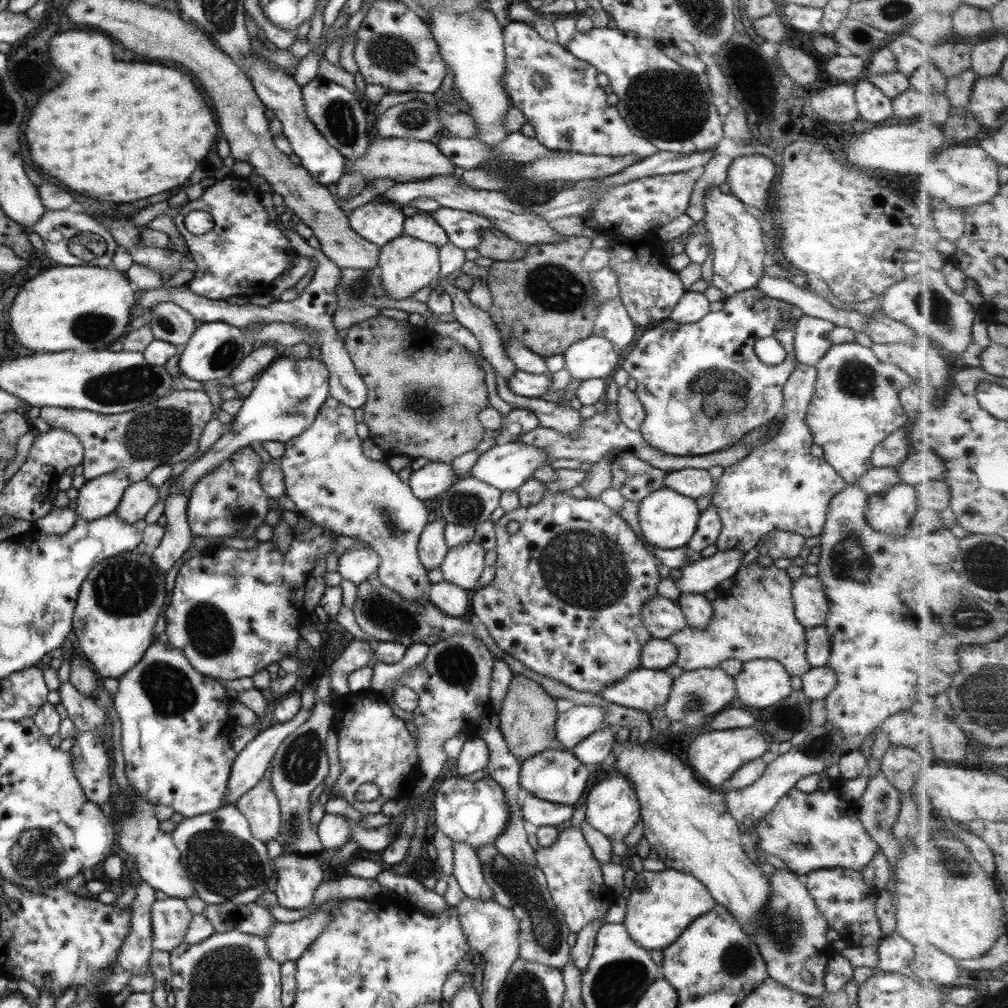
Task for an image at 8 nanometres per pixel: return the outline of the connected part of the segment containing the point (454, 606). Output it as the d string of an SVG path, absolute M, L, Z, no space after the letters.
M439 581L430 584L428 599L441 611L449 616L468 616L469 596L465 589L454 584Z

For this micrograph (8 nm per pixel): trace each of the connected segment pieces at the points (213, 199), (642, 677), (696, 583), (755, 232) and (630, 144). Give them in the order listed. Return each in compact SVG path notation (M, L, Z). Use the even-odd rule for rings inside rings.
M227 174L225 178L205 187L200 197L196 200L187 201L179 208L174 217L174 225L187 247L187 257L195 262L193 277L186 283L187 288L196 295L216 300L225 301L229 296L255 296L270 293L273 281L281 276L290 265L294 257L289 241L283 236L283 232L275 227L274 221L269 219L267 212L259 203L261 192L251 187L247 178L238 178L234 174ZM191 210L203 210L212 216L214 225L210 231L203 235L193 235L183 226L182 220Z
M637 668L622 679L601 687L598 692L607 702L637 708L648 716L657 705L663 705L671 690L671 677L664 670Z
M738 550L717 551L707 558L701 557L690 565L683 565L680 570L680 578L676 580L678 594L703 594L706 590L718 590L719 583L725 578L732 578L733 574L739 570L739 563L744 553Z
M717 186L710 188L703 201L708 242L713 249L712 277L710 284L715 286L726 298L753 287L756 280L763 275L763 266L768 259L764 248L764 235L759 227L759 221L743 208L743 204L731 193L723 194Z
M515 22L503 24L503 52L506 54L506 67L502 78L503 88L510 96L512 106L523 114L527 124L533 126L534 139L549 150L563 150L578 154L597 156L637 156L639 160L657 152L656 148L643 137L631 134L625 121L618 115L618 110L605 103L605 92L597 85L597 71L587 63L574 57L566 47L557 42L541 39L527 24ZM542 74L547 77L546 85L533 86L531 76Z

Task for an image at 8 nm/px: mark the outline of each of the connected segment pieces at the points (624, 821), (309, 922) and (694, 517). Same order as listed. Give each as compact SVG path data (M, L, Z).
M610 774L592 786L585 796L584 822L593 830L605 835L609 841L623 841L623 837L640 820L635 791L630 782L618 774Z
M320 910L291 923L276 921L262 938L266 953L279 966L283 962L294 962L302 955L307 945L315 940L329 919L329 912Z
M660 487L639 501L636 517L641 536L650 545L657 548L672 549L686 546L687 541L695 532L699 515L700 512L697 510L695 501L685 496L680 496L677 492L669 490L669 488Z

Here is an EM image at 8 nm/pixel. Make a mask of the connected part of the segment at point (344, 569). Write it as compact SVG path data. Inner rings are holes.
M371 547L349 549L339 555L336 571L342 579L358 585L368 577L375 576L379 563L379 555Z

